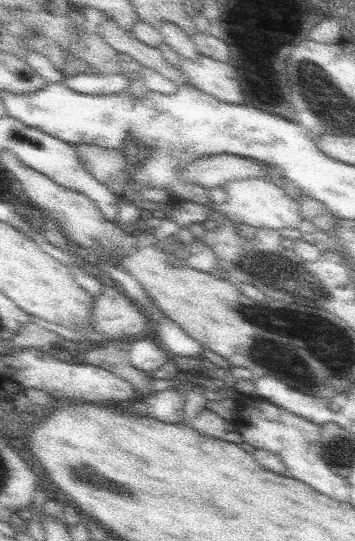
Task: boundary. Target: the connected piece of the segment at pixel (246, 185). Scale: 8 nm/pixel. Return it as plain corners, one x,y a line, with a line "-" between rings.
235,179
227,185
223,185
225,191
225,203
223,203
223,215
235,223
235,225
249,225
249,227
269,227
273,231
281,229
303,229
305,221
301,217
299,203
293,201
283,187
267,181
267,179

